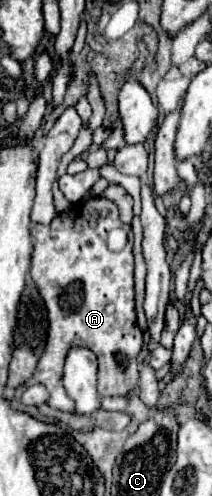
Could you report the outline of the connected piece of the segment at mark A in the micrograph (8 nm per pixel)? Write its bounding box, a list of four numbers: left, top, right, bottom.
[26,197,142,413]

